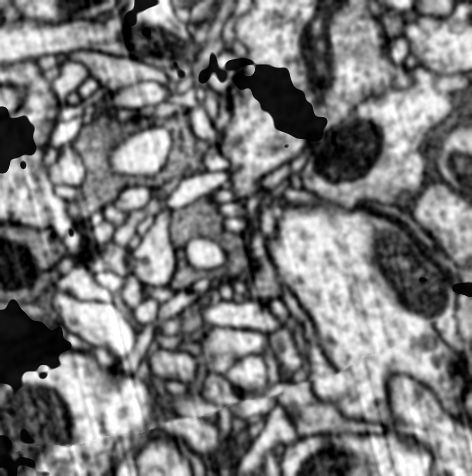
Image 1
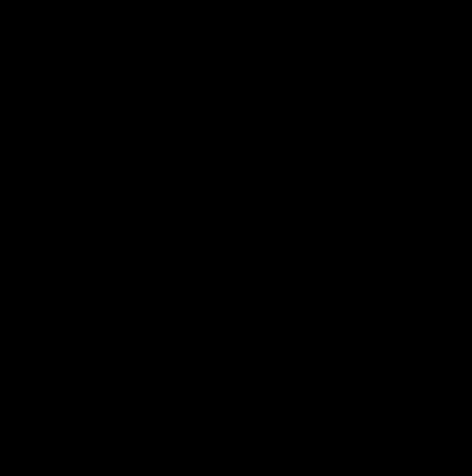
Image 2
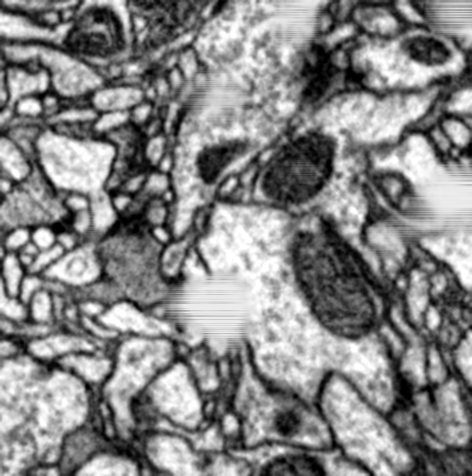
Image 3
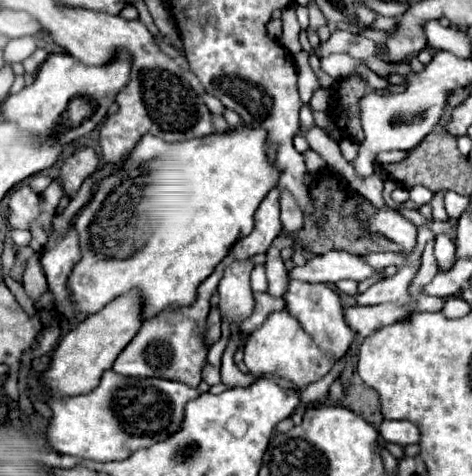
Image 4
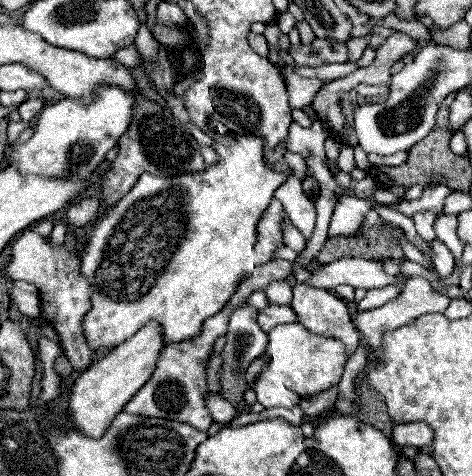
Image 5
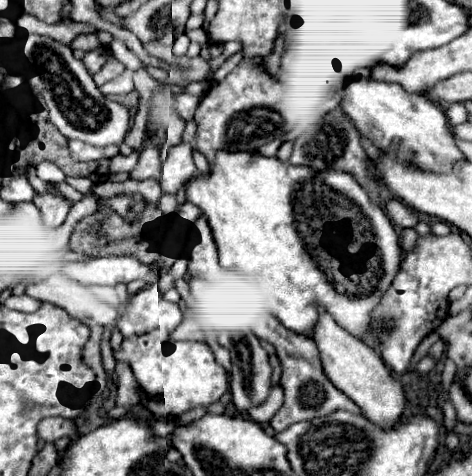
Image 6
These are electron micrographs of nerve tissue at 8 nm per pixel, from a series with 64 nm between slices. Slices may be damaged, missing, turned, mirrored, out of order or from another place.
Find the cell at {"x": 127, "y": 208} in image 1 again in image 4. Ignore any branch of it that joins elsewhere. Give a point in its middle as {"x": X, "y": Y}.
{"x": 388, "y": 157}

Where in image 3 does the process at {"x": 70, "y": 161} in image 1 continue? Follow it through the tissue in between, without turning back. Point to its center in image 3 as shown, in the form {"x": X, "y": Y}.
{"x": 14, "y": 167}

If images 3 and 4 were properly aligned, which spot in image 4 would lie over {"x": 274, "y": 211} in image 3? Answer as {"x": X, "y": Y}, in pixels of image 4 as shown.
{"x": 191, "y": 147}

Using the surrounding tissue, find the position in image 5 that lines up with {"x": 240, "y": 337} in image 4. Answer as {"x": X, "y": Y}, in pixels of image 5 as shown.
{"x": 249, "y": 374}

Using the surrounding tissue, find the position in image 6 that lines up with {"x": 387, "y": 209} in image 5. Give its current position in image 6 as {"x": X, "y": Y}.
{"x": 96, "y": 205}

